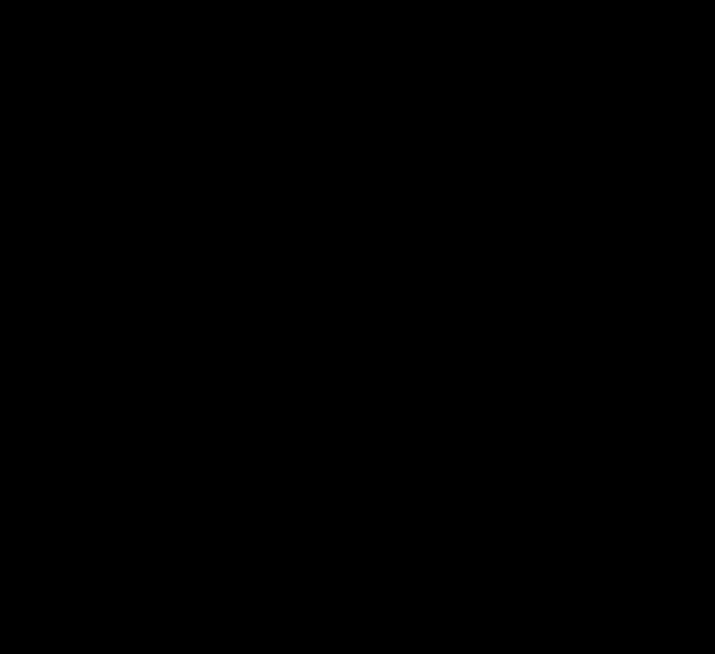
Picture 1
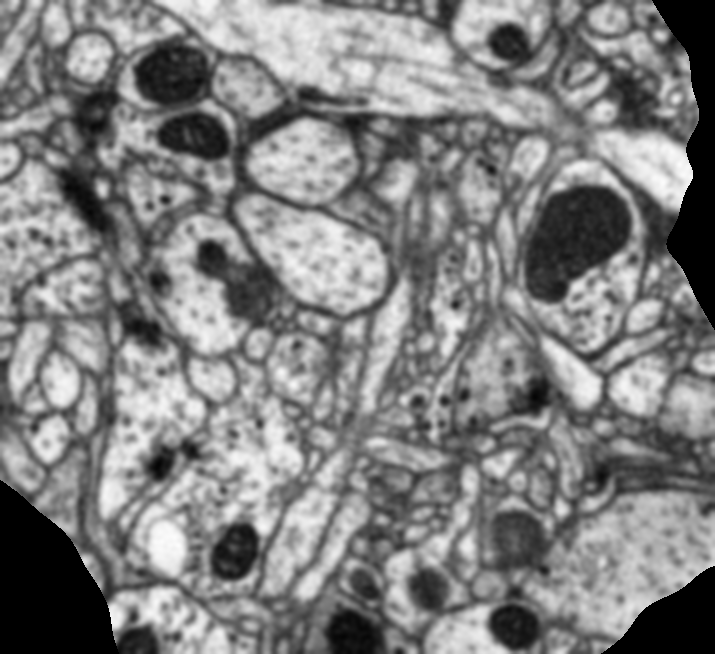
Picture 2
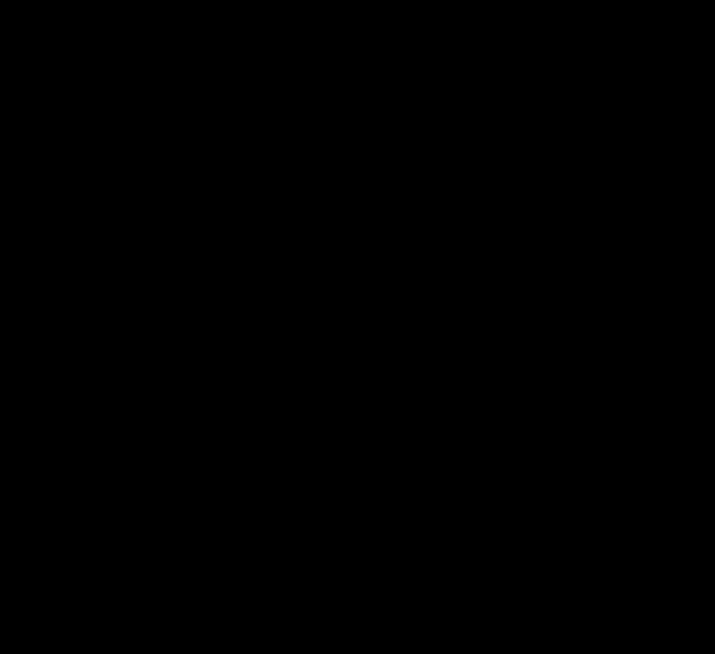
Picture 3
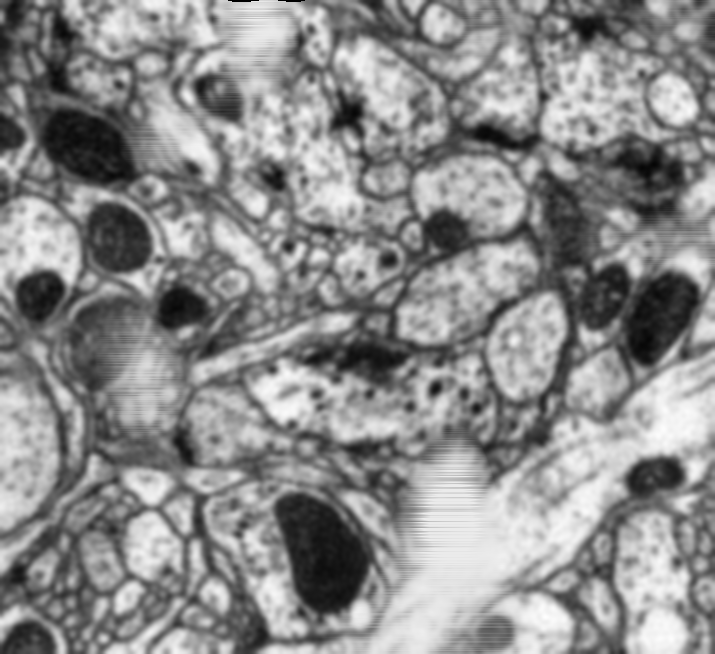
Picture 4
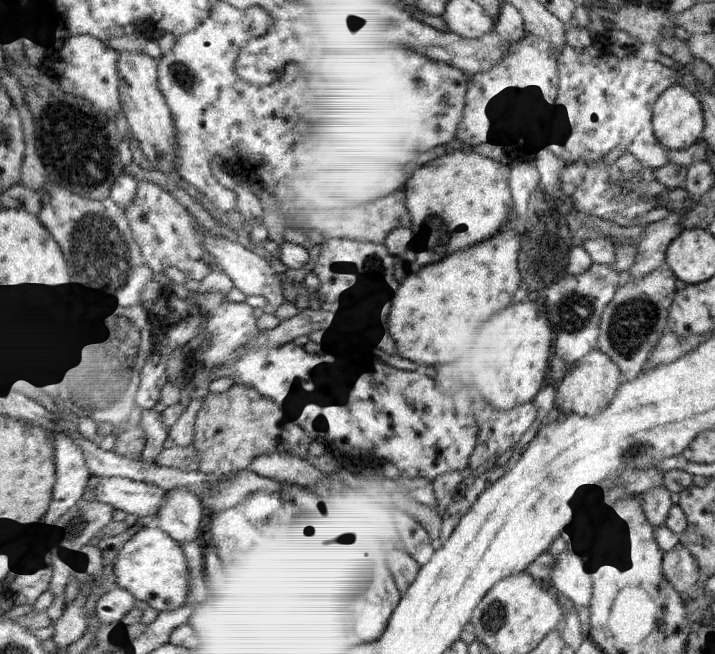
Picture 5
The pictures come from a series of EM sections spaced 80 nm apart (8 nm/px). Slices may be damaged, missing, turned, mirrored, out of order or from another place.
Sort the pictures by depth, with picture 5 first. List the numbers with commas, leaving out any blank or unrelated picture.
5, 4, 2

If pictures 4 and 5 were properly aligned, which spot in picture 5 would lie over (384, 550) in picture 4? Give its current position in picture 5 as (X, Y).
(394, 555)

